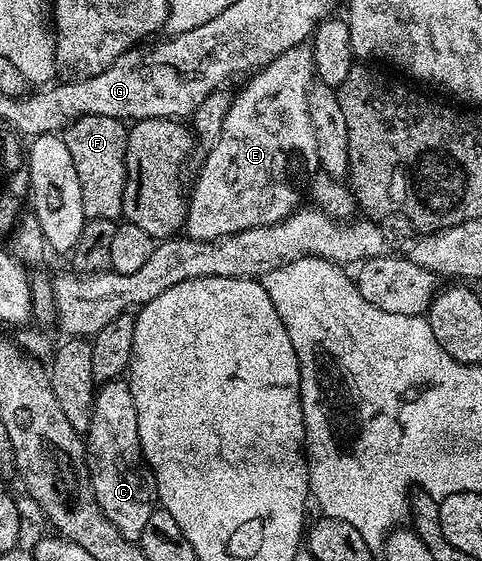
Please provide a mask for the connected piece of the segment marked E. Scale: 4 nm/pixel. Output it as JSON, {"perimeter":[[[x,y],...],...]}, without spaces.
{"perimeter":[[[309,46],[288,48],[253,74],[242,92],[231,98],[220,137],[205,152],[206,168],[198,175],[194,196],[191,194],[188,199],[184,231],[189,238],[217,241],[244,229],[281,223],[299,206],[298,191],[286,170],[290,167],[290,154],[293,151],[310,153],[314,150],[312,117],[308,117],[308,93],[313,68],[314,52]]]}

